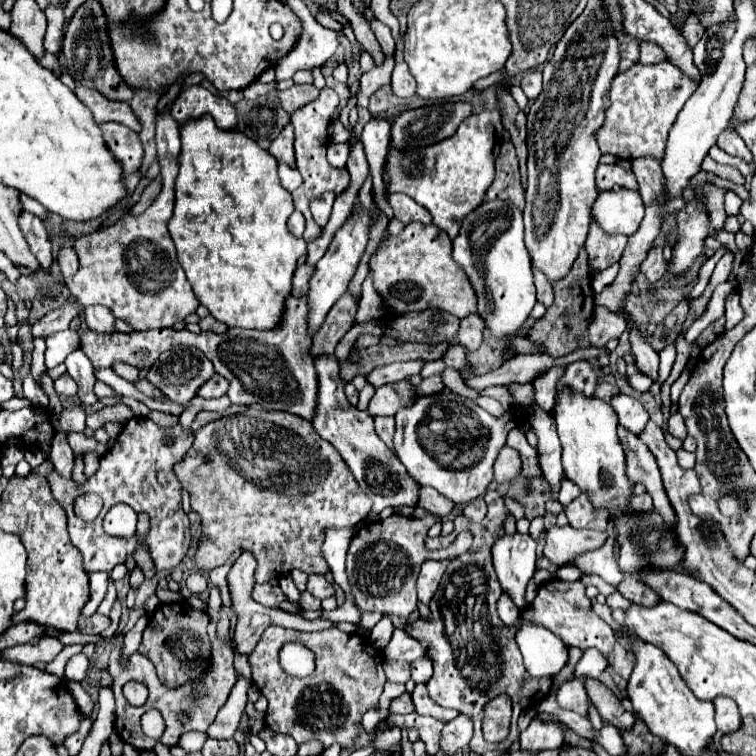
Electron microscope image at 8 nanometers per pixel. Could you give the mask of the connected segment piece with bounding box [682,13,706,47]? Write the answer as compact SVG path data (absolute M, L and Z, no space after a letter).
M690 13L690 17L686 19L686 25L684 25L684 29L682 29L682 35L688 39L688 45L694 47L694 45L698 43L698 39L702 39L704 31L706 31L706 29L704 29L704 25L700 23L700 19Z

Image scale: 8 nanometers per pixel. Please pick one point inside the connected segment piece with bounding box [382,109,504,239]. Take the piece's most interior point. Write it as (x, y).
(449, 178)

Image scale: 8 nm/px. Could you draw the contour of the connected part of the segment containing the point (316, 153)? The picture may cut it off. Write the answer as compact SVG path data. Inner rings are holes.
M324 87L318 95L318 99L314 99L312 103L304 105L302 109L296 109L292 113L292 125L294 125L294 133L296 133L296 141L294 141L294 151L296 151L296 169L302 173L302 185L292 191L292 199L294 199L294 207L298 211L302 211L302 215L306 217L306 231L304 231L304 239L306 241L314 241L322 235L322 227L314 221L312 213L310 213L310 201L318 195L322 195L324 191L332 191L336 195L340 195L342 191L346 191L346 187L350 185L350 175L346 169L334 169L328 161L326 161L326 145L328 145L328 125L332 121L332 115L338 107L338 95L336 91Z

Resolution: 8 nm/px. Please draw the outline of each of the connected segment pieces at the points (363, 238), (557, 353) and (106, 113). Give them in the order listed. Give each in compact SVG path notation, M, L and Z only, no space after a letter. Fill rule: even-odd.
M360 207L354 215L350 215L350 219L346 221L344 227L340 227L328 247L328 251L324 253L324 257L316 263L314 275L310 277L310 289L308 289L308 335L312 337L320 325L324 323L330 307L336 303L336 299L340 299L340 295L344 295L344 291L348 289L348 283L352 281L358 261L366 249L368 243L368 229L370 229L370 215Z
M580 251L580 257L574 263L572 273L568 273L564 279L560 279L560 283L556 283L554 287L554 305L546 311L546 315L542 319L538 319L528 337L536 343L546 345L546 353L552 357L562 357L568 355L568 351L574 351L576 347L590 347L588 341L588 323L592 319L592 311L594 311L594 295L592 295L592 287L590 287L590 271L588 271L588 261L586 261L586 251ZM570 325L570 331L566 333L564 327Z
M76 87L76 97L92 111L94 115L94 123L104 123L104 121L116 121L122 123L126 127L130 127L132 131L140 131L140 123L134 117L130 103L126 101L112 101L112 99L104 99L104 95L100 95L100 91L92 91L88 87Z

